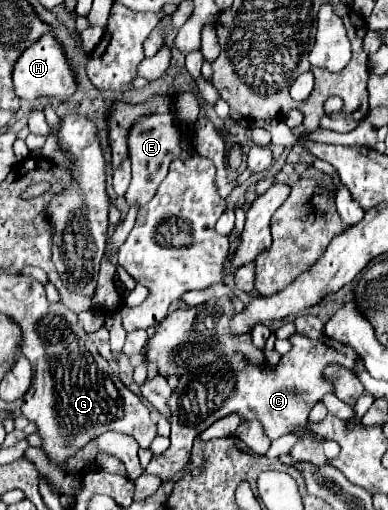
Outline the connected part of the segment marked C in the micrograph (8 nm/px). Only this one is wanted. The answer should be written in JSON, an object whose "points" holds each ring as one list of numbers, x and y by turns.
{"points":[[294,335,290,341,294,349,282,355,280,363,272,365,270,371,252,371,252,365,248,365,244,357,232,353,232,357,220,357,220,361,212,361,212,365,206,365,196,373,184,375,168,399,172,413,172,443,164,455,152,457,146,471,162,477,162,481,168,481,190,459,190,449,196,435,228,415,240,415,242,421,260,421,270,439,278,439,292,429,304,429,304,413,310,413,310,409,326,394,334,393,332,381,324,379,326,365,336,363,356,375,354,365,358,361,358,353,330,337,310,339,304,335]]}

